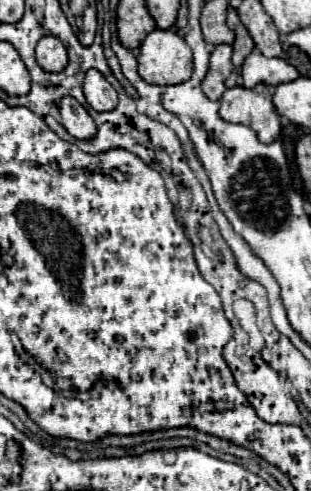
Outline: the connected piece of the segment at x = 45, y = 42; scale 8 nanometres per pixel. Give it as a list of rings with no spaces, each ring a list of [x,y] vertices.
[[[44,35],[36,45],[36,59],[44,71],[60,73],[68,63],[68,53],[56,35]]]

